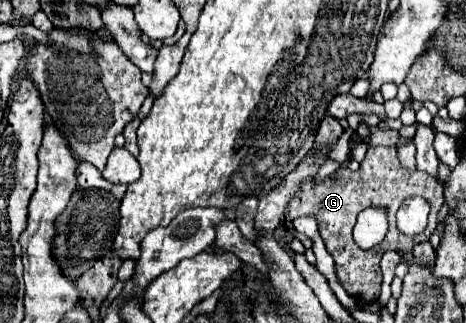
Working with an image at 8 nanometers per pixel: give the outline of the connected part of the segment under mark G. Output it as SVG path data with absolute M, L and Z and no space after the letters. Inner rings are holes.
M368 147L366 159L360 163L358 171L337 171L320 182L315 182L315 177L306 179L302 193L298 193L290 205L288 205L288 215L290 219L302 217L302 215L316 215L318 217L318 231L320 237L324 239L324 245L328 253L334 257L334 269L336 277L346 289L346 293L354 299L364 299L366 303L376 301L380 297L380 285L382 285L382 271L380 271L380 259L386 251L400 251L400 253L410 253L414 245L428 241L430 235L436 231L438 225L438 211L444 205L444 187L438 183L436 177L428 173L406 173L396 157L394 147ZM420 195L430 203L430 219L428 219L428 229L422 235L416 237L406 237L398 231L396 227L396 211L400 205L408 199ZM370 205L380 205L388 207L388 217L390 217L390 229L384 237L384 241L374 247L374 249L360 249L354 239L352 239L352 227L356 223L358 211L370 207Z

